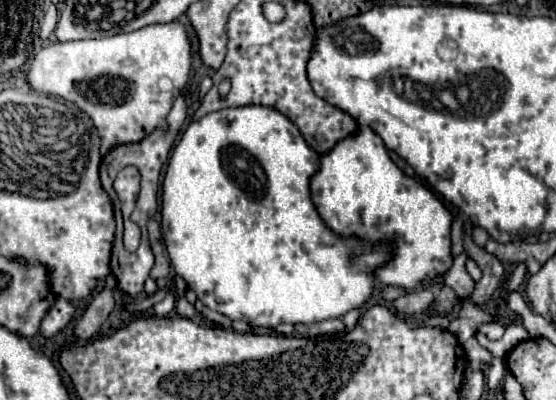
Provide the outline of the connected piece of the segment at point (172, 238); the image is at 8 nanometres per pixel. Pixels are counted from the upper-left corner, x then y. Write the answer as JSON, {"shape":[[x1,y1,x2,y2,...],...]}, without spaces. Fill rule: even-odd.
{"shape":[[267,106,225,108,219,112,207,114,199,122,191,122,191,126,185,130,181,142,175,146,175,150,171,154,169,168,167,168,167,174,163,180,161,232,163,232,163,240,167,246,173,270,177,272,177,276,181,276,187,282,187,286,197,294,197,298,207,308,211,308,231,320,243,320,243,322,247,322,251,326,259,326,259,328,273,328,283,322,313,324,313,322,321,322,321,320,329,320,329,318,339,318,353,308,361,308,371,298,371,292,375,286,375,272,377,272,377,268,385,266,391,260,393,248,387,242,369,246,367,242,363,242,355,236,341,236,341,234,333,232,321,220,315,204,311,202,311,190,309,190,311,176,319,170,319,166,321,166,321,156,307,146,301,132,297,130,297,126,287,116,283,116,281,112,277,112,273,108,267,108]]}

